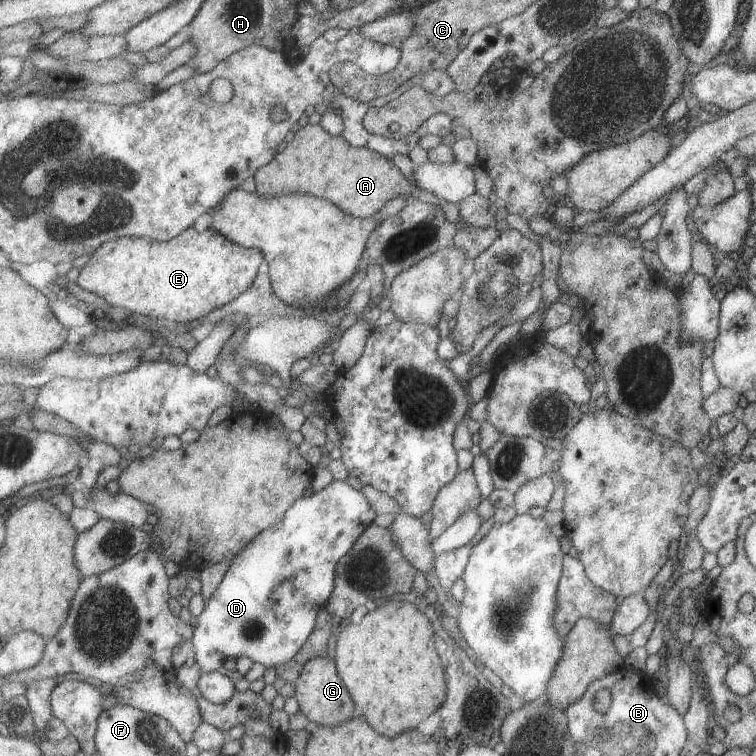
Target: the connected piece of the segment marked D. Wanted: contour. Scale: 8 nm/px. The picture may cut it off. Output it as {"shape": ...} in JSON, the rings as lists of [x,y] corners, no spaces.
{"shape":[[[334,480],[313,496],[301,498],[289,508],[283,522],[259,534],[233,559],[233,564],[211,600],[207,600],[192,639],[192,655],[203,672],[221,671],[228,659],[251,658],[266,669],[291,662],[315,631],[317,618],[326,609],[336,586],[337,564],[377,519],[377,512],[361,490]]]}

